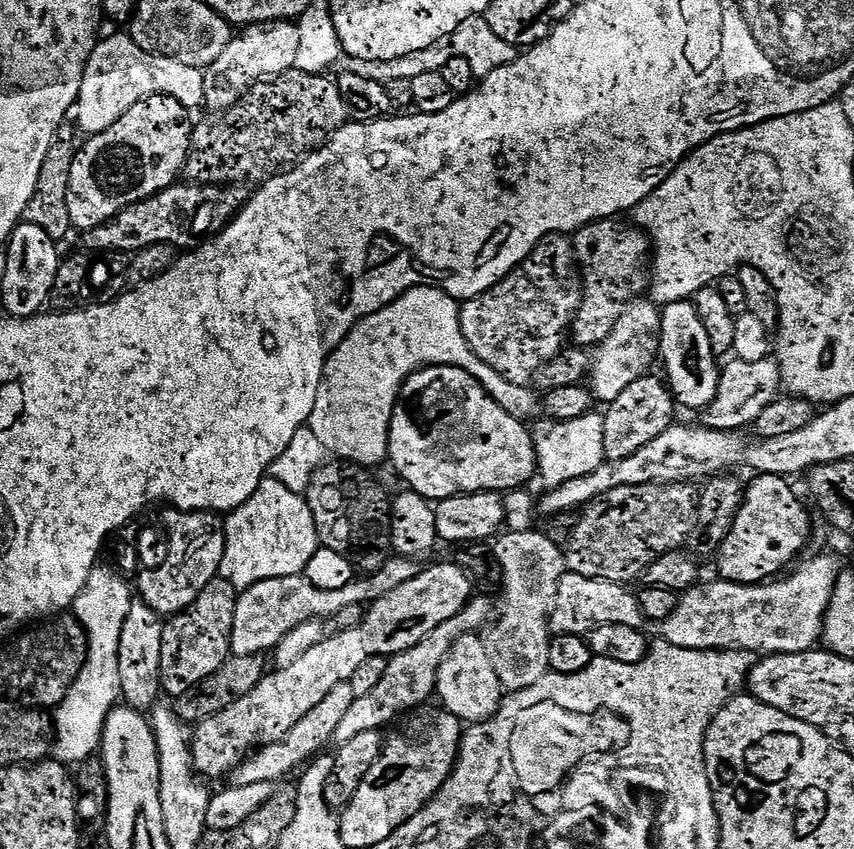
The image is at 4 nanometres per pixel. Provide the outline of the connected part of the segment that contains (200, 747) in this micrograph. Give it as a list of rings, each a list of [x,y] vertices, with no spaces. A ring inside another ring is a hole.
[[[442,562],[433,568],[425,567],[414,578],[410,578],[410,582],[402,582],[398,590],[390,590],[390,594],[386,594],[381,600],[372,601],[358,626],[342,634],[324,636],[317,644],[309,643],[303,652],[289,659],[292,661],[285,668],[280,668],[277,672],[269,671],[262,682],[258,682],[258,686],[254,686],[250,694],[246,694],[246,698],[238,698],[238,702],[226,706],[226,710],[199,721],[195,725],[196,732],[194,728],[190,736],[195,771],[201,777],[227,777],[240,765],[242,754],[251,754],[265,744],[286,738],[286,734],[290,734],[290,730],[294,730],[294,726],[298,726],[298,722],[306,718],[306,714],[310,714],[310,710],[314,710],[314,706],[318,706],[318,702],[322,702],[322,698],[326,698],[330,690],[347,685],[347,680],[367,660],[372,660],[375,656],[391,658],[399,652],[418,646],[418,642],[422,642],[426,634],[442,626],[442,622],[450,622],[450,618],[454,618],[452,610],[457,610],[456,602],[452,602],[452,562]]]

